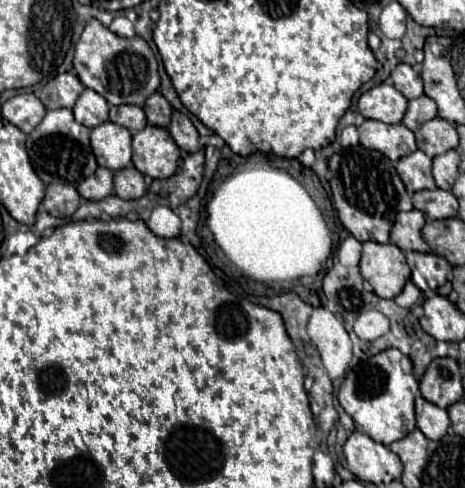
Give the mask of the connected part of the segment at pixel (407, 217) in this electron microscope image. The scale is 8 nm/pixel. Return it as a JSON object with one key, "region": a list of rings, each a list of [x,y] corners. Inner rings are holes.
{"region":[[[417,209],[409,213],[399,213],[393,222],[390,241],[395,243],[401,251],[421,251],[429,253],[429,245],[421,237],[421,227],[425,225],[425,215]]]}

